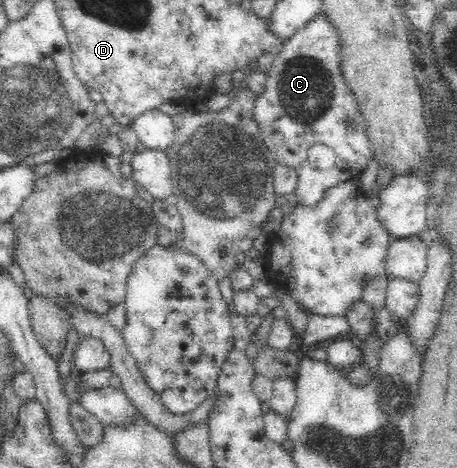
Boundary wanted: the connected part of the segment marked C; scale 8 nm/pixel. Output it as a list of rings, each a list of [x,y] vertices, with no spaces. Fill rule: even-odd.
[[[315,16],[291,38],[282,45],[282,49],[274,55],[273,64],[266,73],[265,85],[253,101],[252,116],[259,128],[263,142],[278,164],[291,167],[296,173],[296,189],[299,205],[314,208],[330,191],[345,180],[357,179],[372,158],[371,146],[365,134],[363,116],[359,113],[359,106],[355,103],[355,96],[345,85],[339,69],[340,38],[335,35],[335,28],[327,23],[325,16]],[[323,143],[331,147],[335,155],[332,167],[321,171],[307,163],[307,151],[315,145]]]

